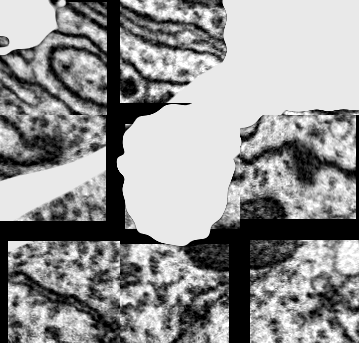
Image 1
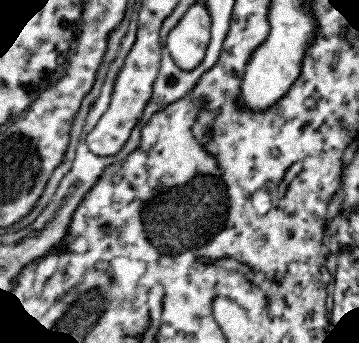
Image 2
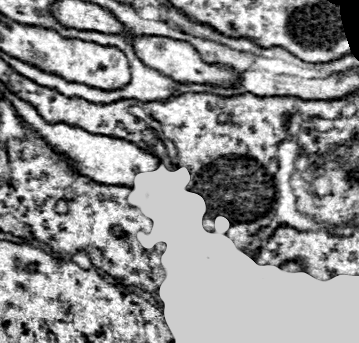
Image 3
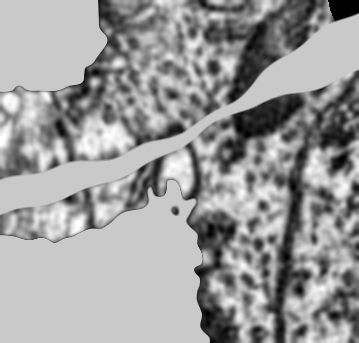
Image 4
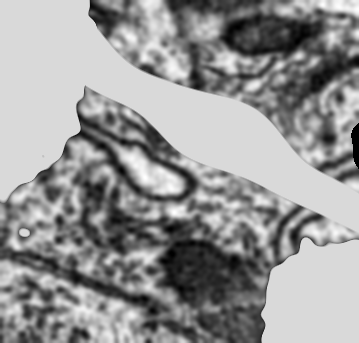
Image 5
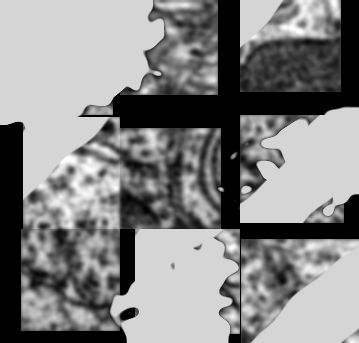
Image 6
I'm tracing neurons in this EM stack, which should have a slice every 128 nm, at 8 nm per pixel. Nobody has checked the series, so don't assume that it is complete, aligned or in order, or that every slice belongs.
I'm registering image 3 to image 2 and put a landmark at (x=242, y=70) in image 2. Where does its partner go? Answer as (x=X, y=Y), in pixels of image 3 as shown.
(x=89, y=132)

